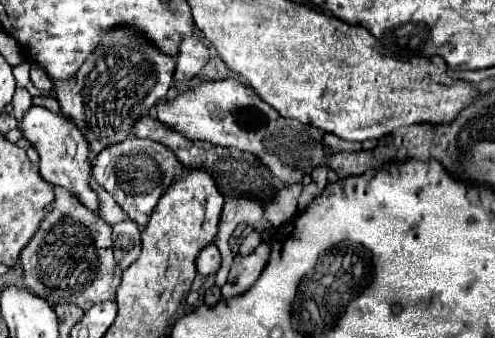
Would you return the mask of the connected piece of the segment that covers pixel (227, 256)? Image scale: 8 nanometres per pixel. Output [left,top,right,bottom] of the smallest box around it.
[215,198,263,286]

